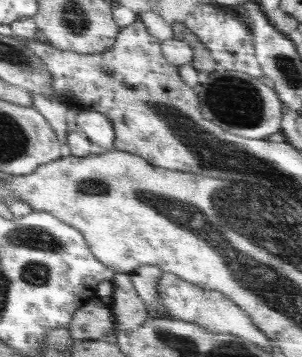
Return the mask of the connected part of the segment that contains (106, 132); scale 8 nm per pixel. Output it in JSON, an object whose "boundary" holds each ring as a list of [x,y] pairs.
{"boundary":[[[96,109],[83,110],[77,114],[75,123],[87,135],[90,143],[95,143],[100,147],[113,145],[115,126],[107,117],[106,112]]]}

